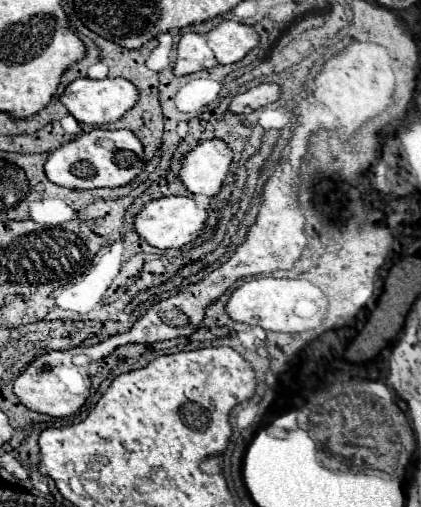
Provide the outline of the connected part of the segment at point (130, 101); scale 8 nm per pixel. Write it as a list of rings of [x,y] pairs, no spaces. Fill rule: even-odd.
[[[77,78],[75,82],[71,82],[65,88],[65,92],[61,96],[61,104],[69,110],[69,114],[77,122],[83,122],[83,124],[107,124],[107,122],[119,120],[129,108],[133,108],[137,98],[139,98],[137,88],[125,78],[103,78],[103,80]]]

